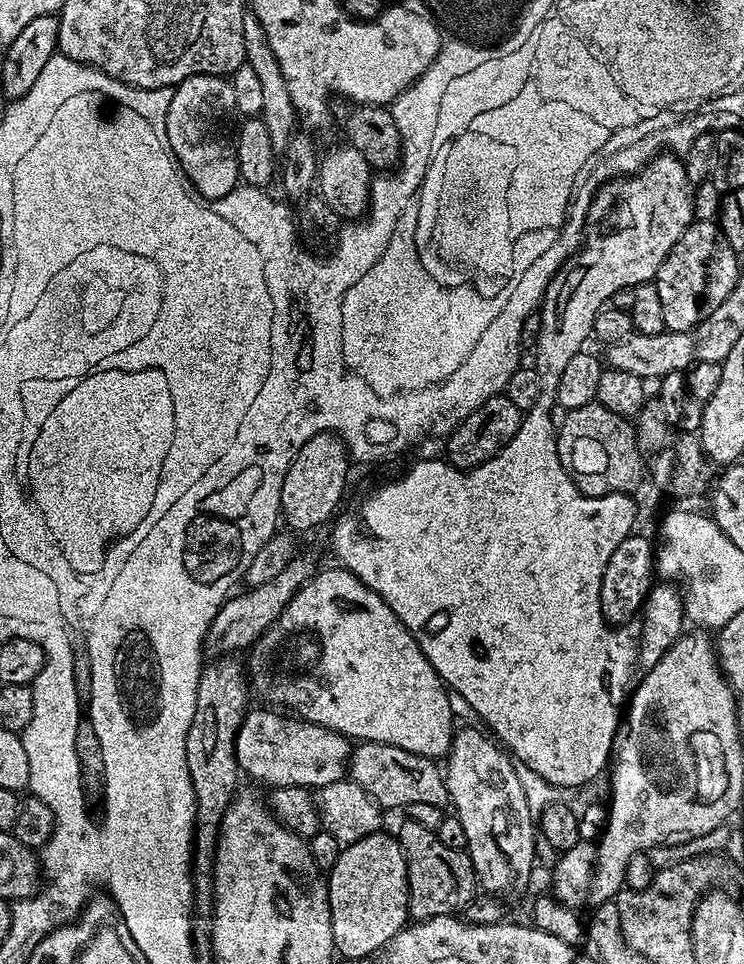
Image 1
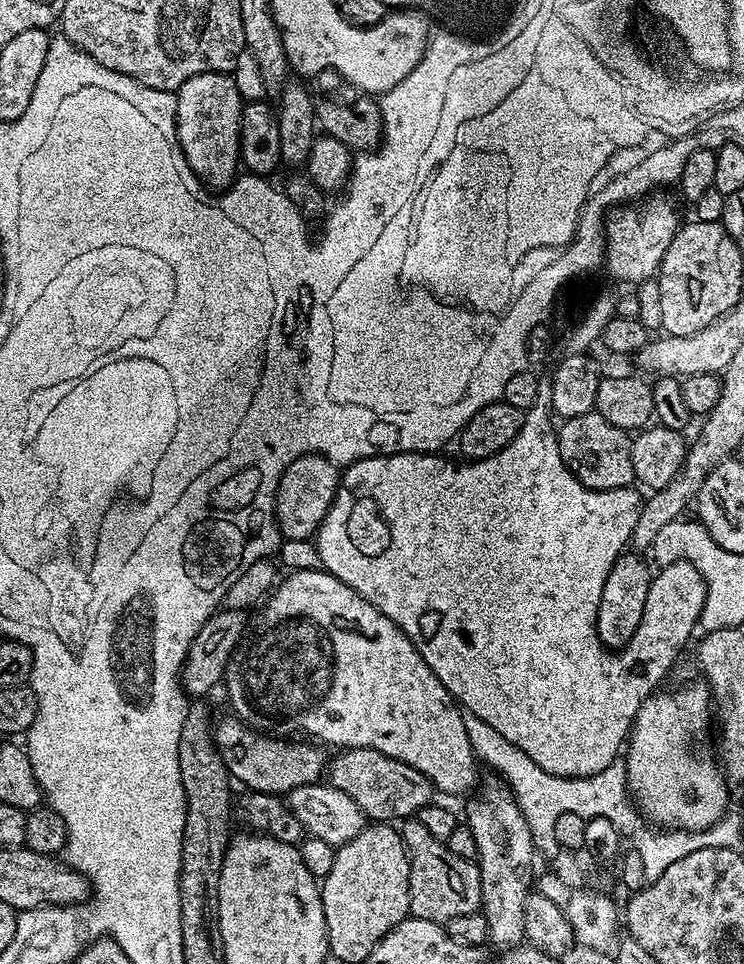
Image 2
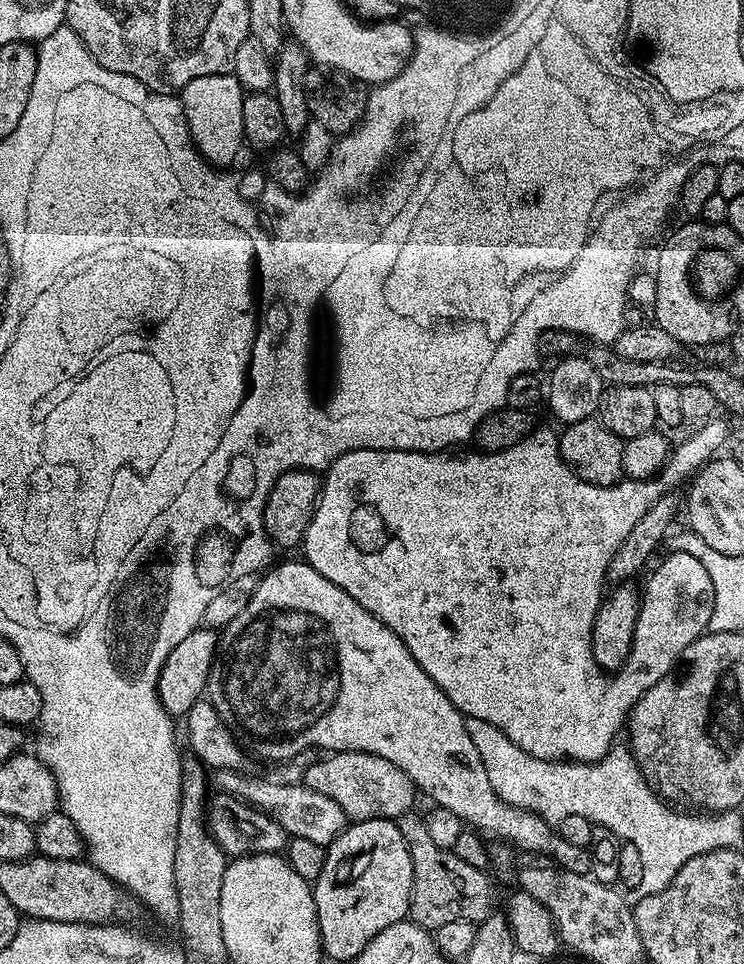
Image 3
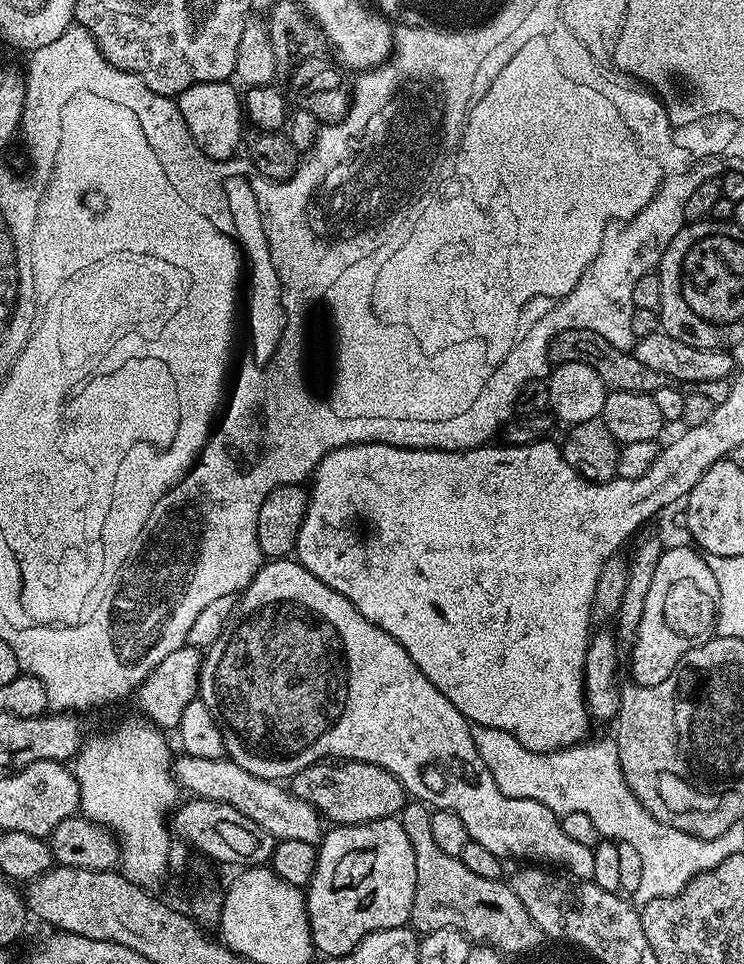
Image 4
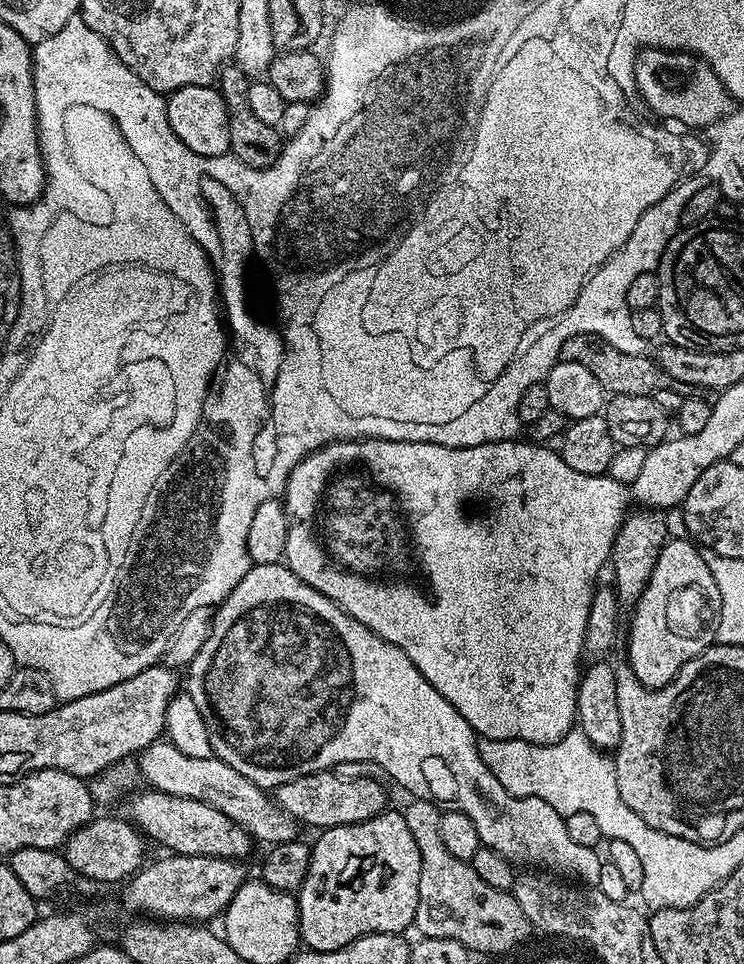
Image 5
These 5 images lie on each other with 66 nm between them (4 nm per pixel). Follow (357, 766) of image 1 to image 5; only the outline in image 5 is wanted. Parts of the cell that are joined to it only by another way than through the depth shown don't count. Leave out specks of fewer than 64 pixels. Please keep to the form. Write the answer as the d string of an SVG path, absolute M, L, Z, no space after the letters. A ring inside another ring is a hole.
M332 770L302 774L294 782L286 782L274 790L274 803L286 814L290 814L301 825L309 824L315 830L337 828L347 824L366 822L379 816L389 807L388 796L379 779L358 777L353 780L336 778Z

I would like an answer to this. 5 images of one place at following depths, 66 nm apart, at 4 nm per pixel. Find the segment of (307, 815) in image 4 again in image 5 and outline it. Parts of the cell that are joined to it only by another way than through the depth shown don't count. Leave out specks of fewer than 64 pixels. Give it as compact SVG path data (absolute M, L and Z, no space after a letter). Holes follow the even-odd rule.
M164 738L157 740L156 743L151 744L149 748L145 748L143 752L139 753L138 760L140 760L140 768L138 764L139 775L143 779L144 776L148 779L147 787L149 789L165 792L178 798L190 798L198 802L206 802L214 810L226 814L226 818L230 818L238 826L245 828L253 841L265 840L265 845L271 846L297 839L298 821L290 814L286 814L280 808L277 808L265 789L258 787L254 782L250 782L250 778L242 778L242 774L238 774L238 770L234 770L234 766L226 766L226 762L215 758L187 757L186 754L182 754L181 750L176 749L171 742Z

